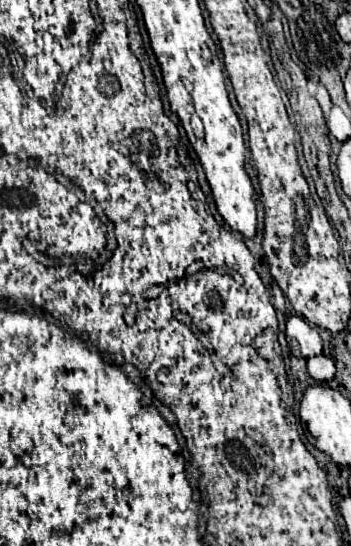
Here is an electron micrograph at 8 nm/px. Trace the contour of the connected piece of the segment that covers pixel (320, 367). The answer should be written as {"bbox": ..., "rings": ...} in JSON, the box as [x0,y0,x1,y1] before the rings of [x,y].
{"bbox":[306,355,334,383],"rings":[[[316,355],[316,357],[310,357],[306,359],[308,363],[308,373],[312,379],[316,381],[322,381],[322,383],[328,383],[332,377],[334,377],[334,361],[328,359],[326,355]]]}

